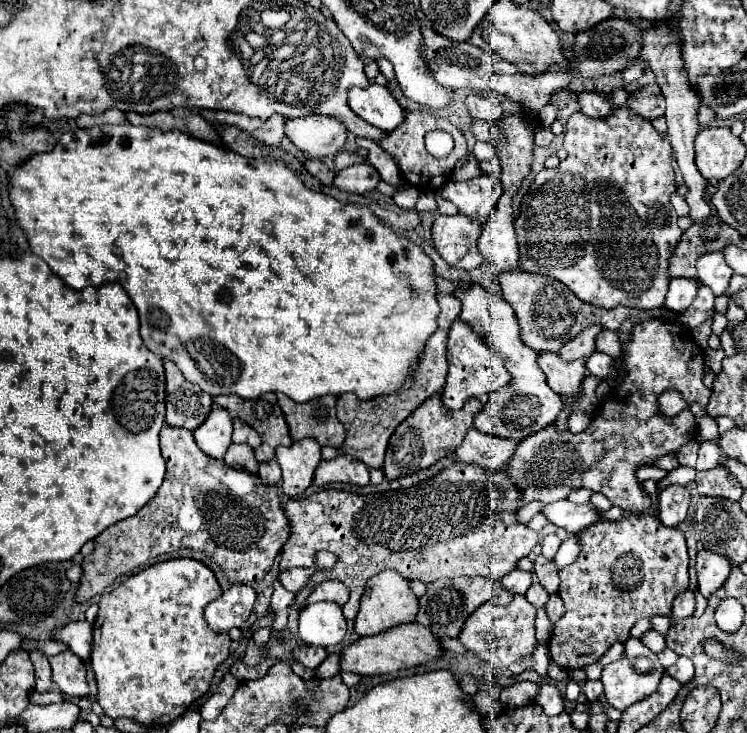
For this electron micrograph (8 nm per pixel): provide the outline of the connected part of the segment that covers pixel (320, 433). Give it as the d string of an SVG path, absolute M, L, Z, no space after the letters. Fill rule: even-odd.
M279 393L277 399L285 413L293 441L299 441L303 437L313 437L321 445L341 447L347 431L335 415L337 397L325 395L307 403L295 403L287 395Z

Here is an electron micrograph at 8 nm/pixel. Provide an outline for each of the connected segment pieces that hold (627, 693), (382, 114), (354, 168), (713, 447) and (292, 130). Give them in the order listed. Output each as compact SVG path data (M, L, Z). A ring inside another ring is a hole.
M629 637L627 643L625 643L625 653L619 661L615 663L609 663L603 667L603 673L601 673L601 683L605 687L605 697L609 701L611 707L623 711L627 709L629 705L653 695L659 687L659 681L663 677L663 667L659 665L657 661L657 655L653 651L649 651L641 639L637 637Z
M371 83L367 89L353 87L349 91L349 107L361 119L383 131L393 131L405 119L405 109L401 103L391 95L387 87L377 83Z
M359 163L359 165L351 165L343 171L339 171L333 185L341 191L363 195L363 193L373 191L379 181L381 181L381 177L373 165Z
M701 443L699 457L697 457L697 471L705 471L711 467L717 467L721 461L721 447L717 443Z
M307 115L289 119L285 133L307 157L325 157L343 149L349 131L333 115Z

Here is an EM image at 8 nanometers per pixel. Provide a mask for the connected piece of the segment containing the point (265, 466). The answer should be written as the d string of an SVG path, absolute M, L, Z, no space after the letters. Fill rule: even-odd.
M271 459L267 463L261 463L259 465L259 477L267 485L277 485L279 479L281 479L281 467L279 467L277 459ZM273 477L277 477L277 481L273 481Z

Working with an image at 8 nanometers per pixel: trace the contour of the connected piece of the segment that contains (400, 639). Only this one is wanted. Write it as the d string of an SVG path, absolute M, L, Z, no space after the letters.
M407 623L407 625L397 625L393 629L387 629L383 633L371 635L371 637L361 637L359 641L347 645L341 651L341 671L357 673L361 677L365 675L385 675L385 673L395 673L399 669L423 665L443 653L439 641L427 627L419 623Z

